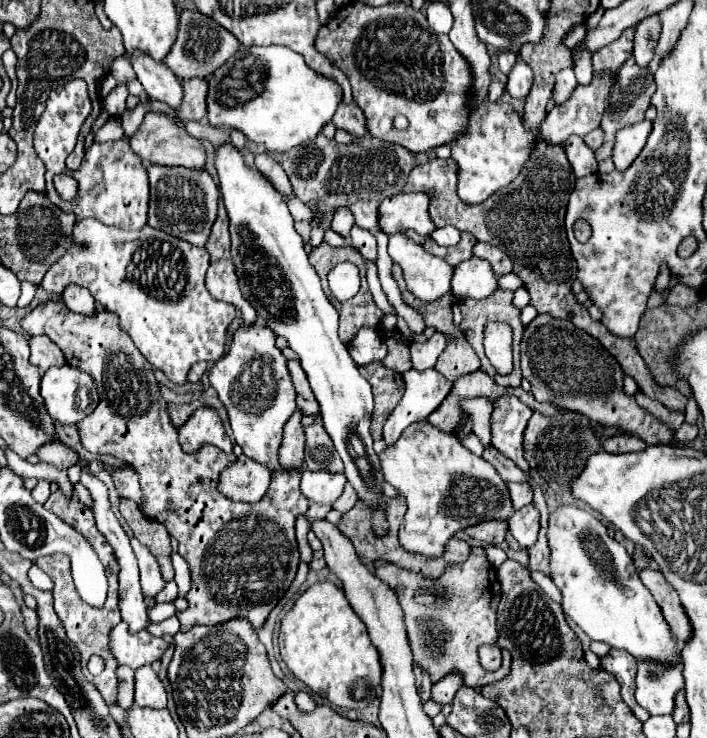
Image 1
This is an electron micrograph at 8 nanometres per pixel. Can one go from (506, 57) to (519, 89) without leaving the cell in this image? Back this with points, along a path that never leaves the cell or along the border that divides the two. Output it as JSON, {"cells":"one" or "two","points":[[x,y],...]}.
{"cells":"two","points":[[508,77],[510,76],[511,70],[515,67],[518,57]]}

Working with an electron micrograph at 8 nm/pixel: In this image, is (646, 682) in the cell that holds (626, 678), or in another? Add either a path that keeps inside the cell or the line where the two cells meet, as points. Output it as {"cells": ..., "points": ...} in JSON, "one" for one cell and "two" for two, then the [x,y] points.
{"cells":"two","points":[[638,661],[635,700],[641,708],[649,712],[650,716]]}

